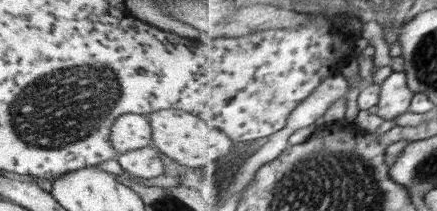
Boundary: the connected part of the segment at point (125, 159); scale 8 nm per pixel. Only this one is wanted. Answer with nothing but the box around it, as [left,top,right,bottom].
[117,145,166,179]

